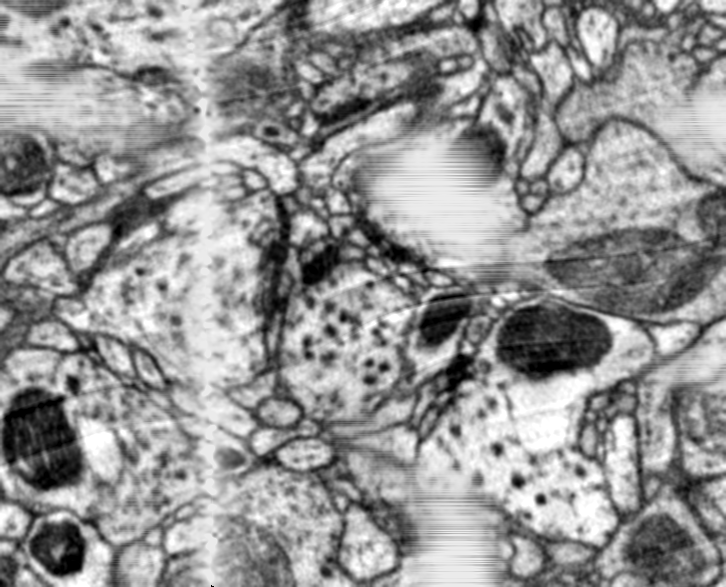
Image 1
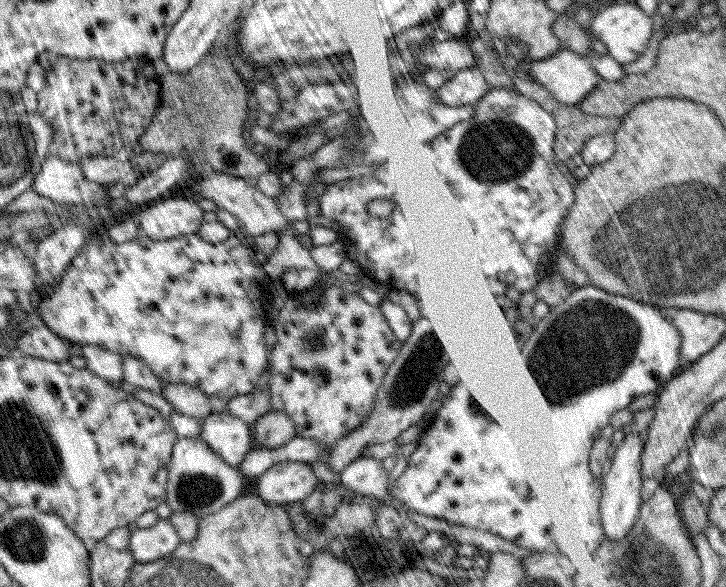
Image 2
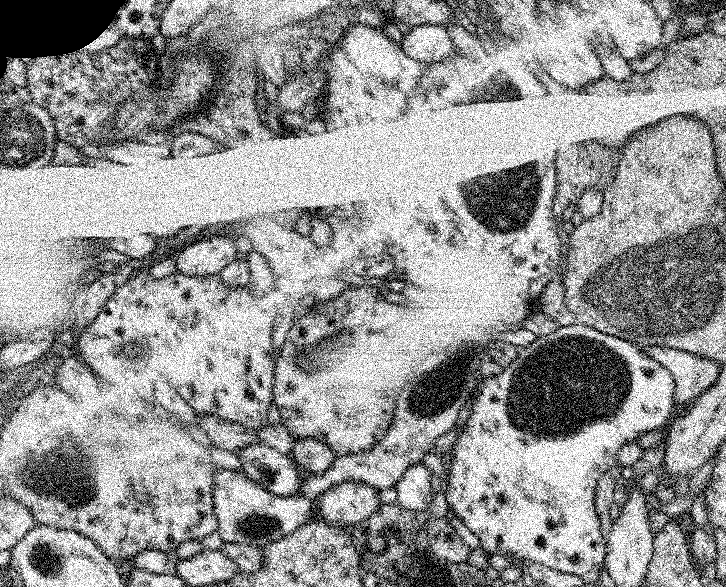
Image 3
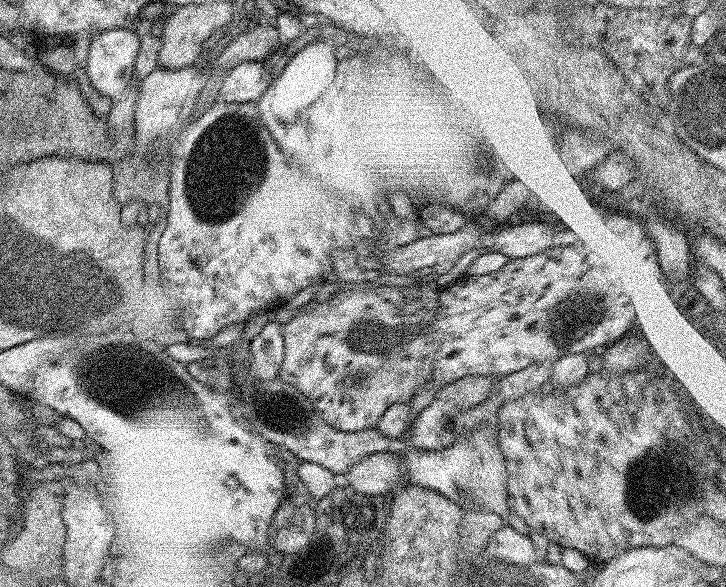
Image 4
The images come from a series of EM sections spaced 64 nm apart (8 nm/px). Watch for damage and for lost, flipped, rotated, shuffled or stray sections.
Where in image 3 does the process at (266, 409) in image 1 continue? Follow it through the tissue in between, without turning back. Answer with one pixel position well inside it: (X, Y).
(314, 457)

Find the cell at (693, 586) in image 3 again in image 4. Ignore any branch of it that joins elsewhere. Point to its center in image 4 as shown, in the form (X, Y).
(38, 554)

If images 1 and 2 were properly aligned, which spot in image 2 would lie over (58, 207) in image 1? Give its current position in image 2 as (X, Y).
(32, 201)

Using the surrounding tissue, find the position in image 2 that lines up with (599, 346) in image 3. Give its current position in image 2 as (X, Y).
(610, 310)

